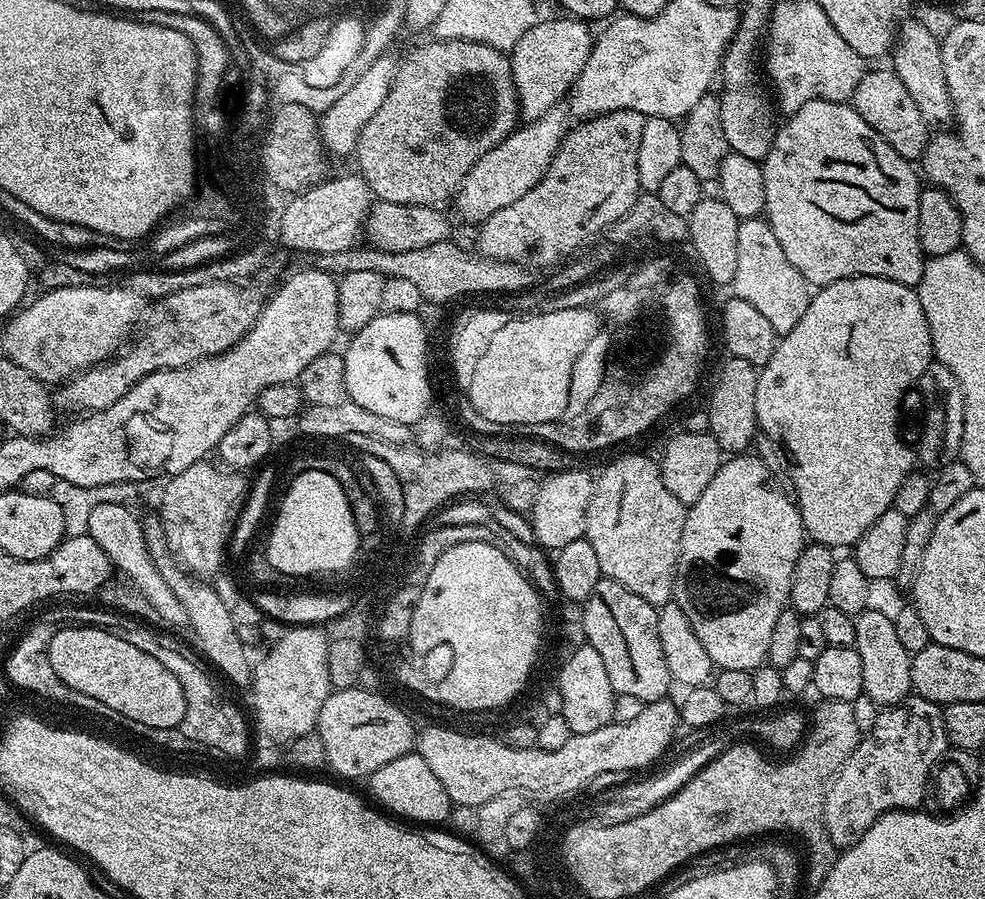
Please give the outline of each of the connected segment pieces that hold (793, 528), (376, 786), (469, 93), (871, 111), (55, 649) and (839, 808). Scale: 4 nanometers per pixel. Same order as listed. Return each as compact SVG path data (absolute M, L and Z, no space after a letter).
M732 454L721 463L718 474L714 474L713 480L706 485L706 490L702 490L702 495L698 497L698 502L694 502L687 509L684 525L682 526L682 542L680 543L680 553L676 559L676 575L672 585L672 595L674 602L682 606L686 613L686 618L690 618L690 626L694 626L694 634L698 634L698 639L702 646L706 646L706 654L710 654L713 665L717 669L726 670L753 670L763 665L768 658L768 647L770 646L770 634L774 630L774 622L778 622L778 614L785 611L790 594L790 578L794 574L794 562L798 562L798 554L806 543L806 533L804 523L800 517L800 509L786 494L780 492L774 483L774 476L768 472L759 457L755 454Z
M415 750L407 752L402 758L394 758L394 762L386 762L386 766L374 770L372 775L367 777L366 784L372 791L373 798L371 799L385 813L404 822L415 822L420 826L440 826L443 825L440 823L454 811L454 805L446 786L442 786L434 770L426 766L420 753Z
M430 40L399 61L386 102L366 122L356 143L354 161L376 200L439 205L439 200L455 193L482 154L501 144L518 127L512 62L503 51L476 41Z
M891 67L865 71L862 82L858 82L854 89L850 103L855 112L862 114L866 126L870 126L883 140L890 142L890 146L894 146L894 150L898 150L902 158L919 161L930 139L930 126L922 118L918 102L910 98L910 90L902 86L902 78L898 78Z
M73 626L58 630L58 634L50 638L48 657L50 666L54 666L55 673L66 686L119 712L125 721L133 720L152 727L180 727L186 714L186 698L182 694L182 686L178 686L178 678L174 678L174 674L170 674L170 670L166 670L166 666L162 666L162 662L147 647L134 644L124 636L110 634L105 628Z
M909 694L900 703L877 711L874 726L861 735L854 754L831 777L824 793L824 821L833 847L843 850L858 842L882 814L919 809L930 770L949 748L941 705Z

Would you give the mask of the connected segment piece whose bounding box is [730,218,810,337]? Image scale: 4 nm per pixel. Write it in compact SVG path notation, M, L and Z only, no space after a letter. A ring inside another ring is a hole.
M757 218L755 220L741 220L738 226L738 266L734 269L734 278L730 285L731 295L742 302L750 302L750 306L755 306L770 326L774 326L777 337L782 337L794 326L798 326L798 321L802 319L802 314L806 314L806 306L810 299L810 286L798 270L786 258L778 238L774 238L774 230L769 226L767 219Z

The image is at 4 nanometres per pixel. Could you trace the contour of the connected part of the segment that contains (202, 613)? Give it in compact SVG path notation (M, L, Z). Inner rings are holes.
M154 522L152 525L147 525L145 540L150 558L153 559L162 577L166 580L167 586L181 602L188 619L187 627L196 635L196 644L204 651L205 658L230 683L251 685L254 664L253 661L248 661L248 656L244 653L246 641L240 636L240 629L234 619L234 613L227 609L226 604L219 598L211 583L189 574L177 563L168 547L168 539L164 536L163 527L159 523Z

